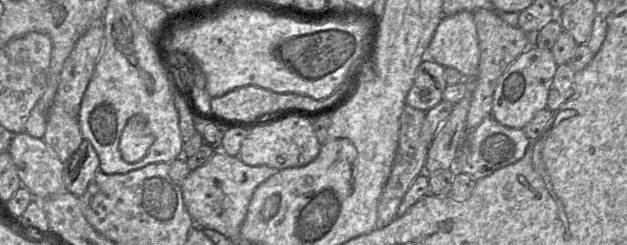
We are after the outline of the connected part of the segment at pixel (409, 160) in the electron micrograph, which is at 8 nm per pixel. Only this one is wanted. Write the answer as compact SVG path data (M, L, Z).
M405 105L399 117L398 147L392 164L390 175L384 185L377 206L376 229L388 225L397 217L397 208L413 180L424 172L424 164L428 152L429 142L422 136L422 125L425 120L426 111L415 109Z

